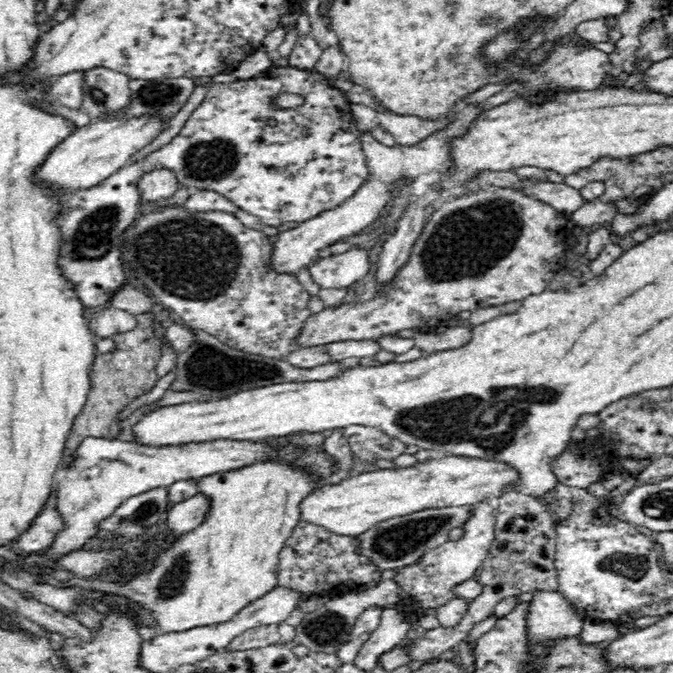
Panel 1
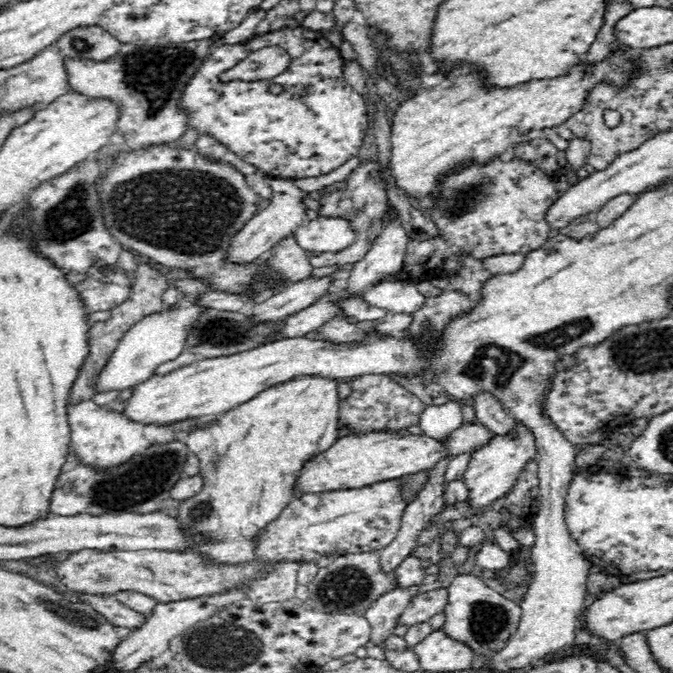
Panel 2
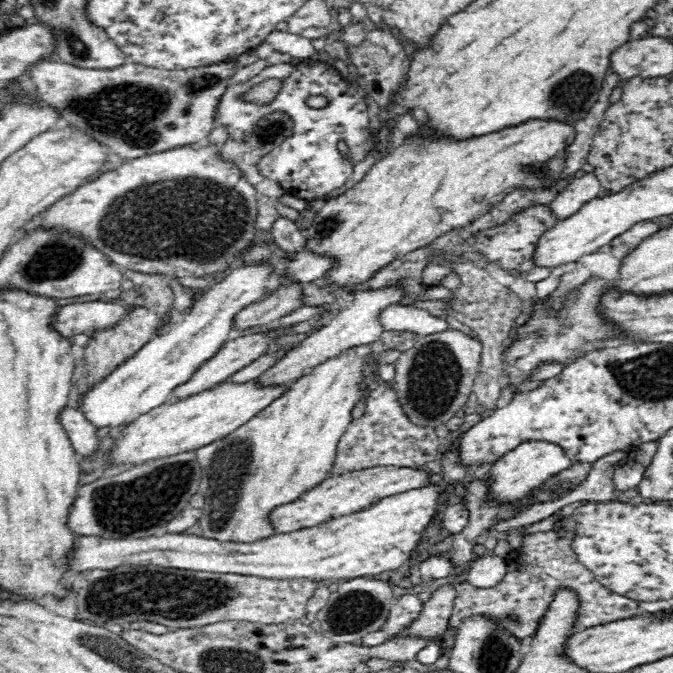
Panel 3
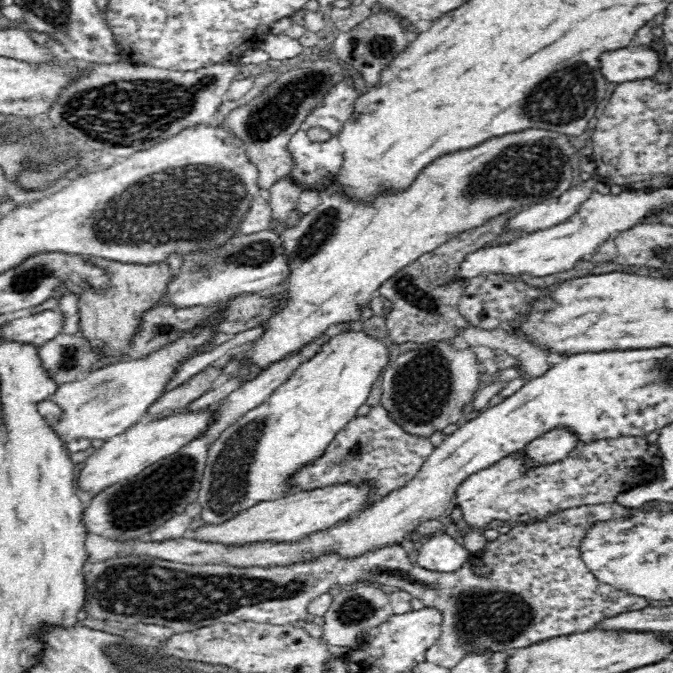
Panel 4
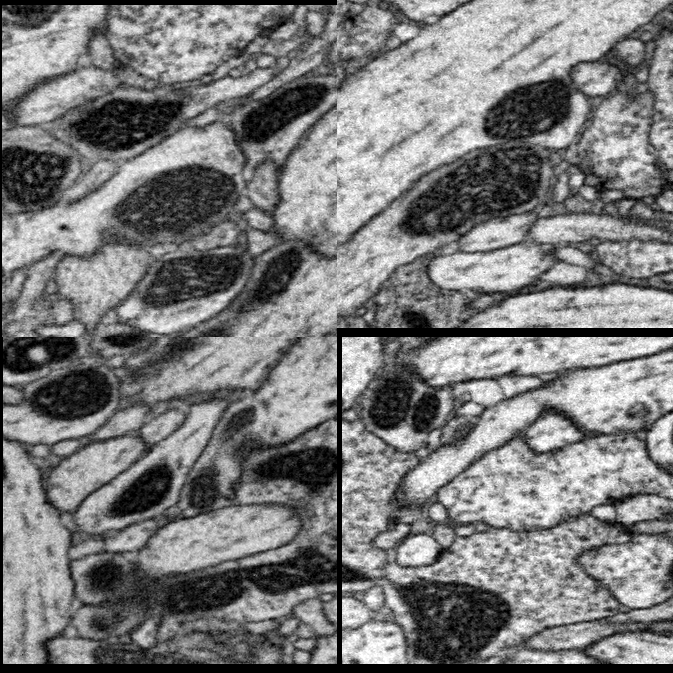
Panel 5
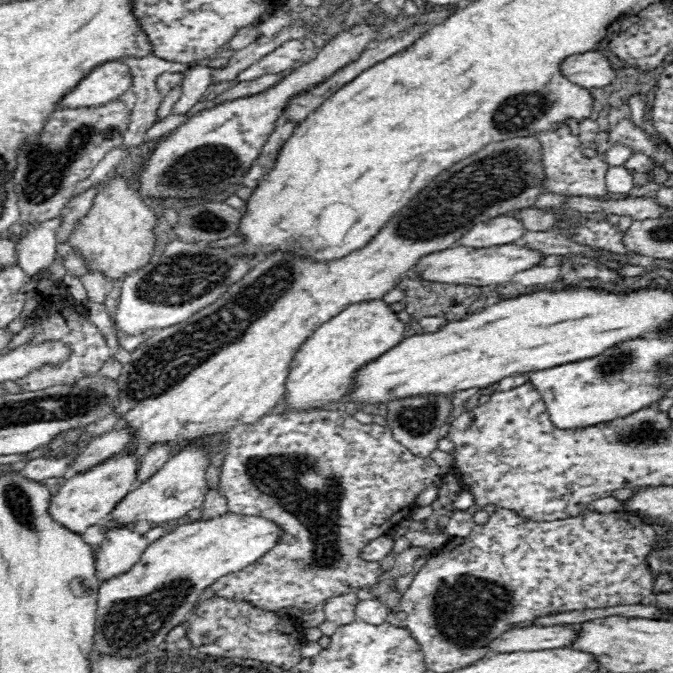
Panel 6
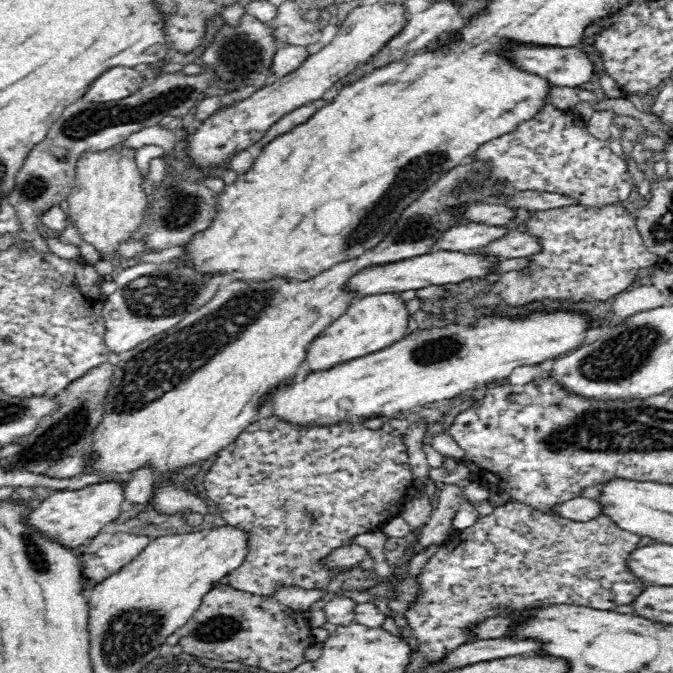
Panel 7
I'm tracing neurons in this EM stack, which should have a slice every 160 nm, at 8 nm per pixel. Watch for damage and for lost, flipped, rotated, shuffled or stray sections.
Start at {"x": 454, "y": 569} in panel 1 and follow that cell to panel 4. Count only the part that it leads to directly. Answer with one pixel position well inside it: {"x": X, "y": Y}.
{"x": 551, "y": 448}

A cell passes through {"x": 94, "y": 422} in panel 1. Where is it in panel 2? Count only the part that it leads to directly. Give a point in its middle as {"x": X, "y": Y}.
{"x": 149, "y": 285}

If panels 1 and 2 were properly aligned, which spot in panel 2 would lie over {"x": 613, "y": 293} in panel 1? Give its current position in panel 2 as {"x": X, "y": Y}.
{"x": 615, "y": 239}

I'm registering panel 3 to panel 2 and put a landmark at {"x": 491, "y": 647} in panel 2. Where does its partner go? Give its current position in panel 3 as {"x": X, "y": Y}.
{"x": 498, "y": 671}

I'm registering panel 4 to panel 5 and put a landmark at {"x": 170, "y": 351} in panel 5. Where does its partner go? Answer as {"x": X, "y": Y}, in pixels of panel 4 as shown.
{"x": 187, "y": 351}

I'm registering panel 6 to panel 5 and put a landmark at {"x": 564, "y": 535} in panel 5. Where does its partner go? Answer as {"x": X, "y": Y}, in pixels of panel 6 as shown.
{"x": 583, "y": 526}

